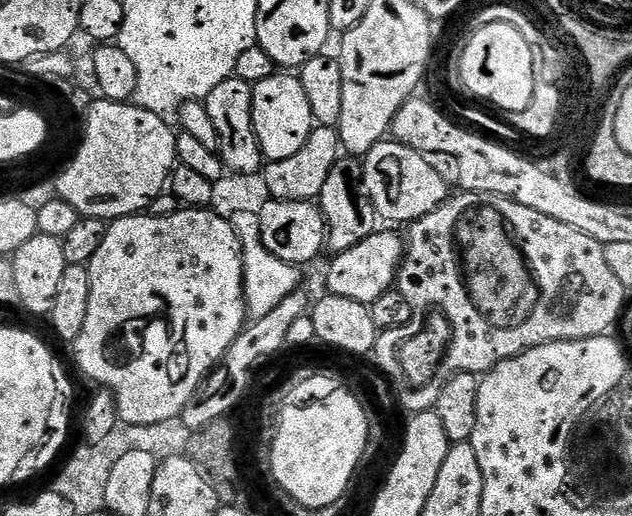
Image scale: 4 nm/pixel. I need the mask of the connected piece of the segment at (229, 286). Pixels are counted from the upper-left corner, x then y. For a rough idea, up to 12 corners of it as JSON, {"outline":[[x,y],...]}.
{"outline":[[235,223],[107,225],[72,344],[119,419],[179,417],[248,322]]}

